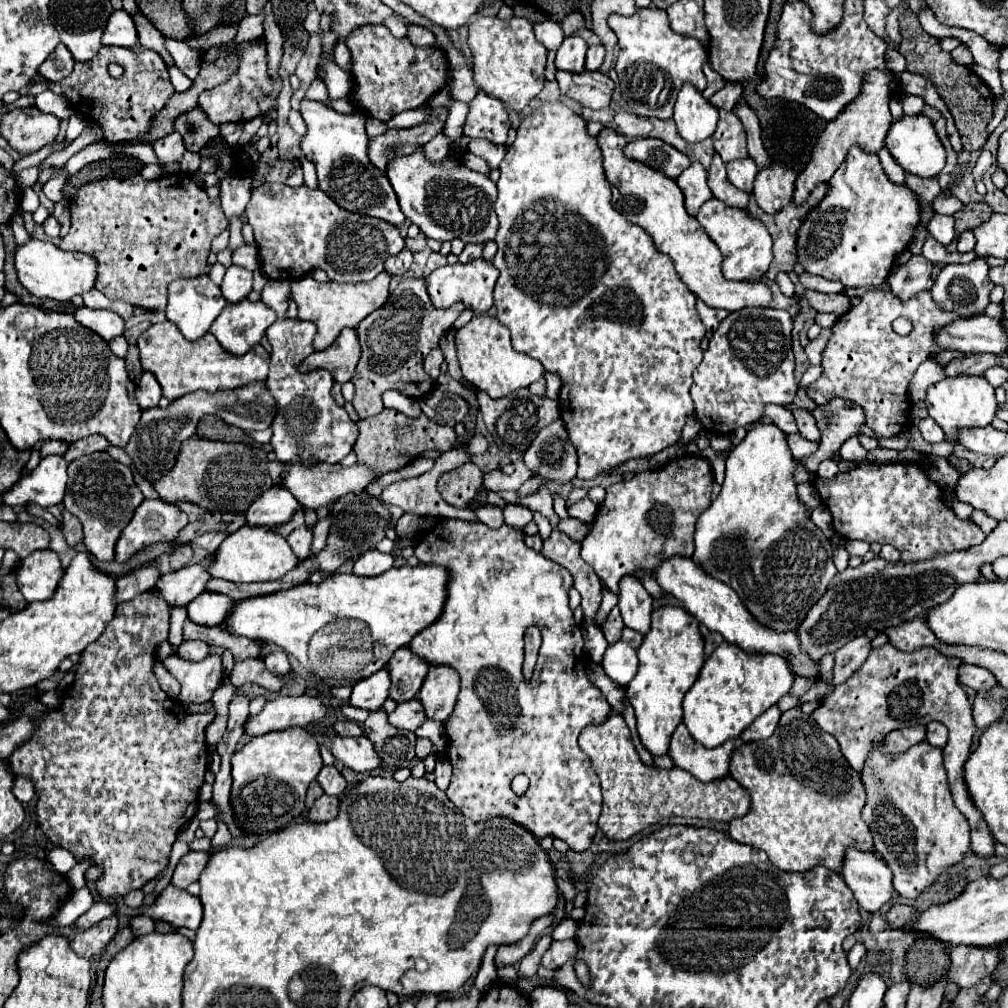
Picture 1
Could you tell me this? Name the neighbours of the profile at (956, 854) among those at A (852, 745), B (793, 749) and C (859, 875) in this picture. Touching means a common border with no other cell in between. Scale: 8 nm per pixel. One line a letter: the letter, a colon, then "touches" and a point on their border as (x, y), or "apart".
A: touches (953, 799)
B: touches (861, 811)
C: touches (889, 866)

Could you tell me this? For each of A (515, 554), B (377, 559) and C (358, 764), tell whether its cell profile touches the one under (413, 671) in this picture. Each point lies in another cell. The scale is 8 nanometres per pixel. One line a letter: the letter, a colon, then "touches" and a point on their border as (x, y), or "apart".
A: touches (418, 655)
B: apart
C: apart

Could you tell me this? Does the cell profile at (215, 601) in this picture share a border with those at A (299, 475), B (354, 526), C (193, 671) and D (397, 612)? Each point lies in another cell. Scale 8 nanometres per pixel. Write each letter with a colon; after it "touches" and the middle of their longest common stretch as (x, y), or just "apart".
A: apart
B: touches (220, 593)
C: apart
D: touches (226, 614)

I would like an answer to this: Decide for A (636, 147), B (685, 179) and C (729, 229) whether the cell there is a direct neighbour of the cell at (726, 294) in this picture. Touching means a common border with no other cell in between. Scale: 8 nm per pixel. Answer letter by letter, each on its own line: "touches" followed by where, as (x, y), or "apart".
A: touches (644, 164)
B: touches (684, 199)
C: touches (721, 255)

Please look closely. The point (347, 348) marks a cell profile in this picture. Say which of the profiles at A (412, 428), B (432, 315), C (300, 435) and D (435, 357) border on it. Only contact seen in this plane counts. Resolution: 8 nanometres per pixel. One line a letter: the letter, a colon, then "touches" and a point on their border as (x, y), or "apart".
A: apart
B: touches (360, 354)
C: touches (317, 368)
D: apart

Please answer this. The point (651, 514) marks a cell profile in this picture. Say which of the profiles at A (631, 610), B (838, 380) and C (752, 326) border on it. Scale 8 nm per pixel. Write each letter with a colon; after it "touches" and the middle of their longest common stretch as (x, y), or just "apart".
A: touches (622, 578)
B: apart
C: apart

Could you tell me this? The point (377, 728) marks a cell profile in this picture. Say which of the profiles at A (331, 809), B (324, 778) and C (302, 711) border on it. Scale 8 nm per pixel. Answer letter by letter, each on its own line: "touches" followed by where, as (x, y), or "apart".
A: apart
B: apart
C: apart

